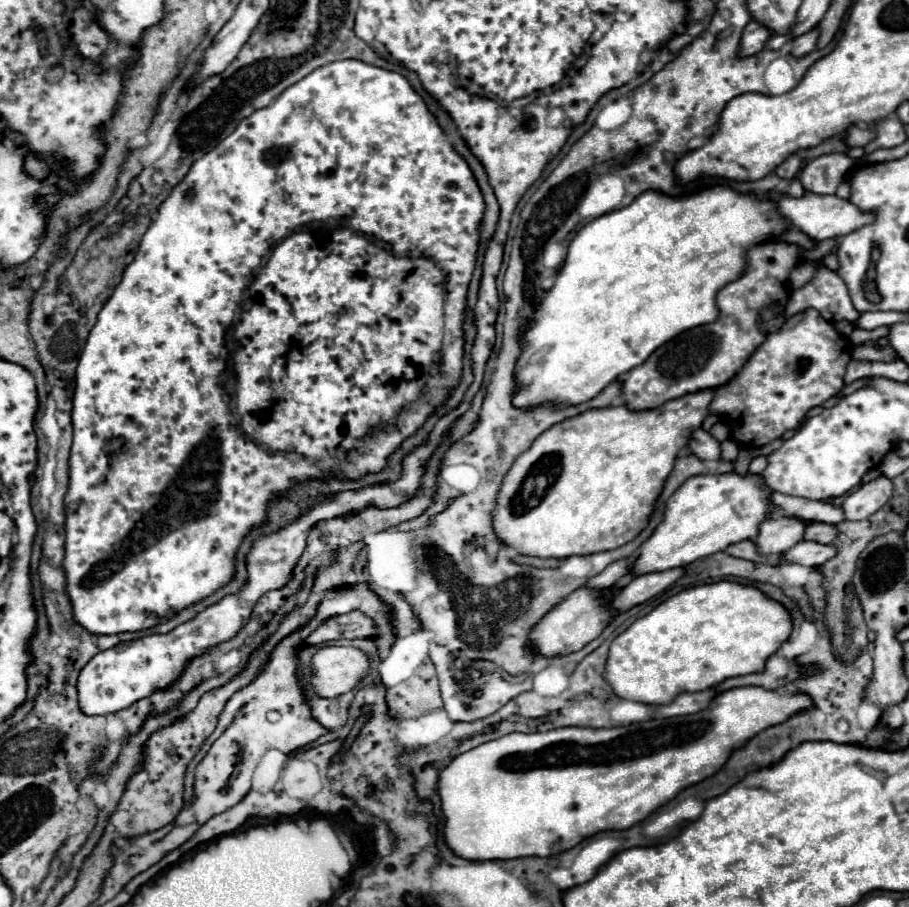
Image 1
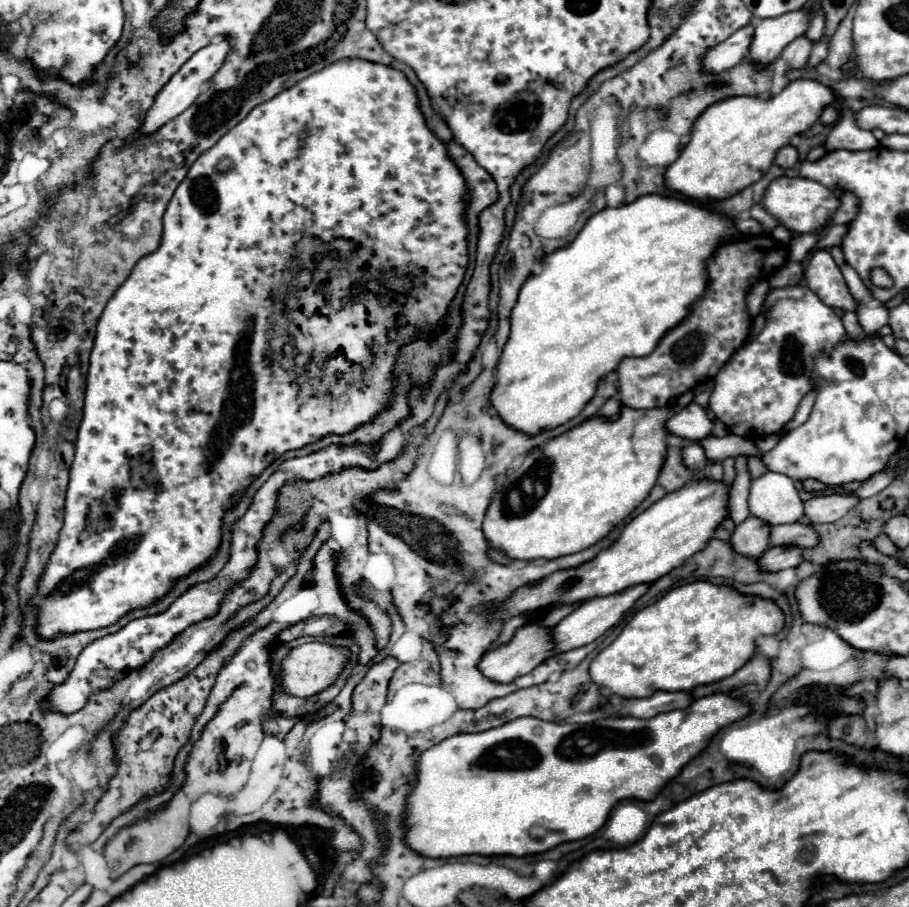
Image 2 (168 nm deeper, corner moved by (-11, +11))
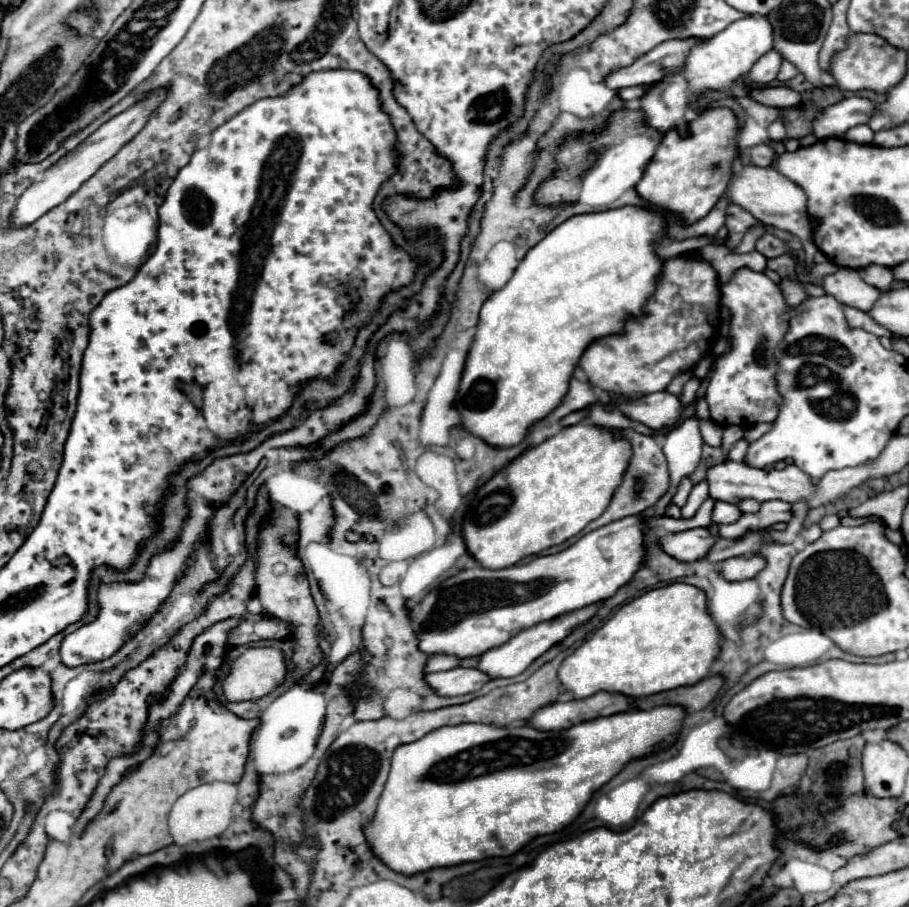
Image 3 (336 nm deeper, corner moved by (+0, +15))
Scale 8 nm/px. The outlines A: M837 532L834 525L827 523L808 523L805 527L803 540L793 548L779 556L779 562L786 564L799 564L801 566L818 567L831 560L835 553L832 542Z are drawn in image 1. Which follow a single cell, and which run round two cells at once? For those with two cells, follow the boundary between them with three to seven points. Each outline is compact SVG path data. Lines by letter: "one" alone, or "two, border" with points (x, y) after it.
A: two, border (803, 540), (817, 541), (831, 544)

